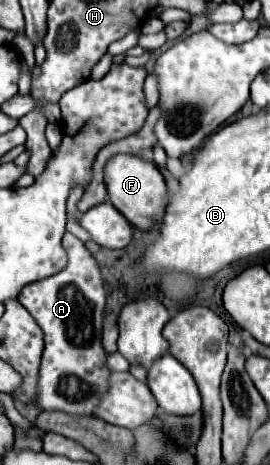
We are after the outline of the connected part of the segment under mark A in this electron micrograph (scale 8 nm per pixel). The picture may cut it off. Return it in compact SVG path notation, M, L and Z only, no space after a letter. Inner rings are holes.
M71 233L63 235L69 263L57 275L27 285L19 301L33 315L45 335L45 351L39 371L37 407L43 411L65 411L79 417L93 415L105 389L109 389L107 353L101 345L101 323L107 291L99 263L87 247Z

